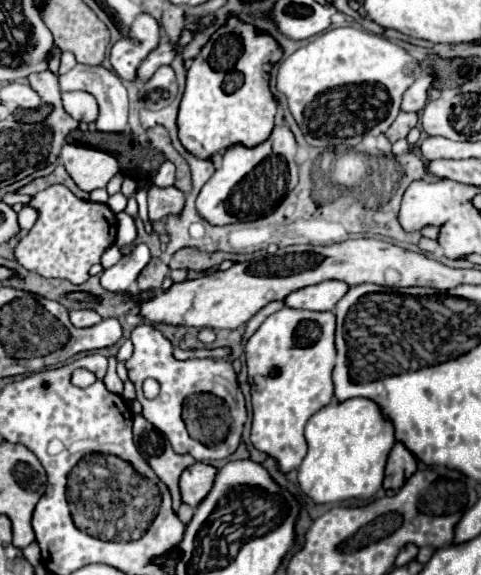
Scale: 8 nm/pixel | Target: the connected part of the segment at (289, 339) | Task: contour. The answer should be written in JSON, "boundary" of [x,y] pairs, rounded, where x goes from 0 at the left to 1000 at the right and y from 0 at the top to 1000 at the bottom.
{"boundary":[[[588,534],[559,548],[509,597],[522,666],[530,781],[572,795],[593,823],[617,816],[638,791],[630,757],[638,729],[696,690],[688,645],[696,635],[696,548],[688,541],[630,541]]]}

